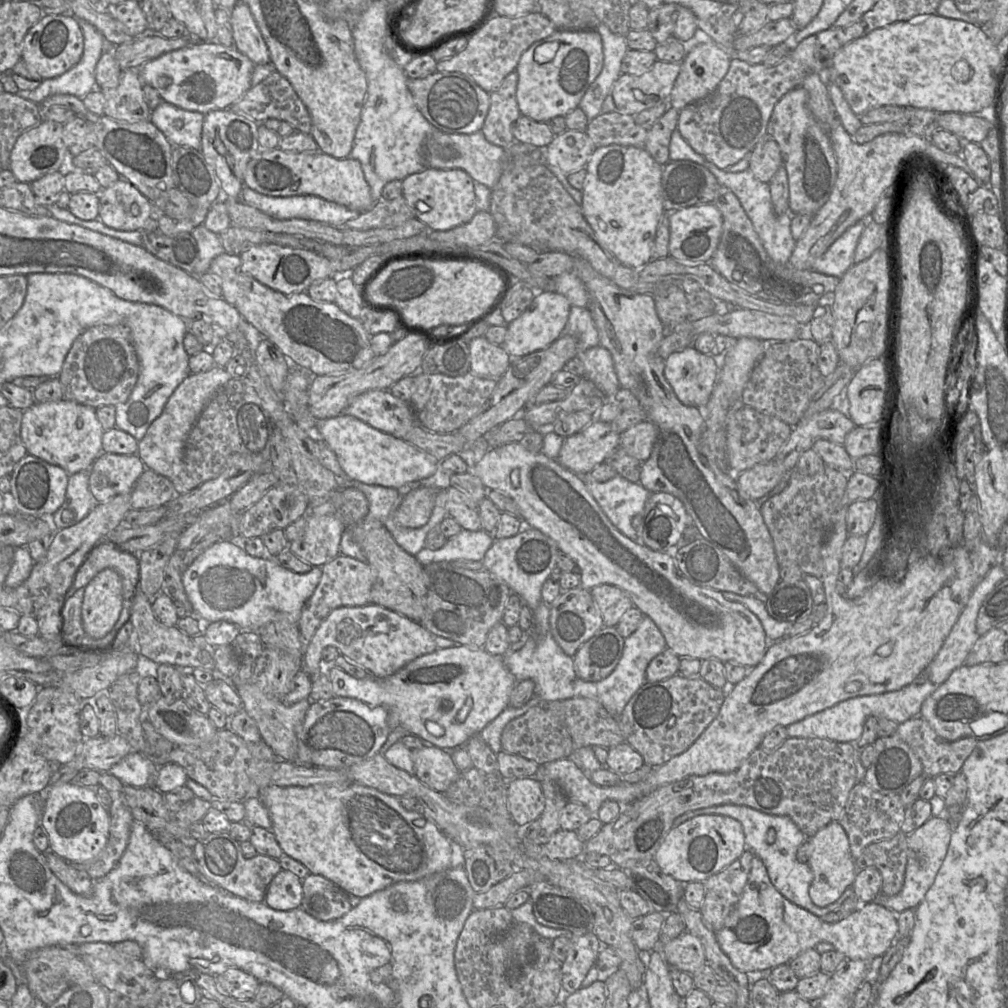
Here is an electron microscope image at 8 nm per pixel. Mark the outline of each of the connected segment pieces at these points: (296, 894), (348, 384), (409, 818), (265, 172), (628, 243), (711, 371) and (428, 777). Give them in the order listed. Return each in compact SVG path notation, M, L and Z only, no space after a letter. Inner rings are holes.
M281 870L270 883L264 903L277 911L290 911L301 907L302 880L294 873Z
M407 333L406 336L395 342L384 354L375 357L372 362L360 369L349 370L340 375L316 375L311 378L309 386L309 410L317 419L336 417L345 412L350 401L357 395L370 390L389 390L393 384L403 377L416 374L421 366L422 360L431 345L420 335Z
M352 783L344 789L324 785L308 787L288 786L280 787L269 785L260 792L260 800L269 811L272 821L271 830L274 833L284 854L302 863L313 875L321 875L334 882L356 900L361 900L379 890L398 882L417 881L434 873L442 872L453 867L463 867L464 849L457 843L453 843L434 823L425 823L422 827L414 824L416 819L423 818L420 813L406 810L399 798L379 792L378 790Z
M279 147L261 149L248 163L243 181L245 186L260 194L275 197L314 195L361 213L370 210L376 202L358 160L350 156L337 159L319 149L312 152L289 152Z
M608 145L598 147L585 166L587 175L582 189L582 213L598 242L626 267L640 269L651 261L658 224L665 212L662 197L663 166L644 148Z
M692 345L672 353L664 360L664 376L678 400L686 406L705 408L714 389L719 373L719 359L703 354Z
M424 747L411 750L411 757L414 775L436 792L443 794L460 774L449 751L437 747Z

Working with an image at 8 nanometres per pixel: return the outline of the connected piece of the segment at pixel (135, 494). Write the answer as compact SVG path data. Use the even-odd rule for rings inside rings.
M146 468L131 491L131 507L145 509L167 505L177 495L169 478Z

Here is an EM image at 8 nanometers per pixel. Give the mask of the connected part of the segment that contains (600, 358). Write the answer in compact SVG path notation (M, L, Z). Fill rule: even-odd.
M601 345L579 352L577 357L583 363L584 377L592 381L602 392L605 401L621 388L611 353Z

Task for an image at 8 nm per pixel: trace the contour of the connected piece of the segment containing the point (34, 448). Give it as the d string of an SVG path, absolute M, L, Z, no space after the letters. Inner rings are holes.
M68 400L35 402L23 411L21 438L29 455L64 469L69 475L88 471L103 452L104 429L96 416L96 409Z

